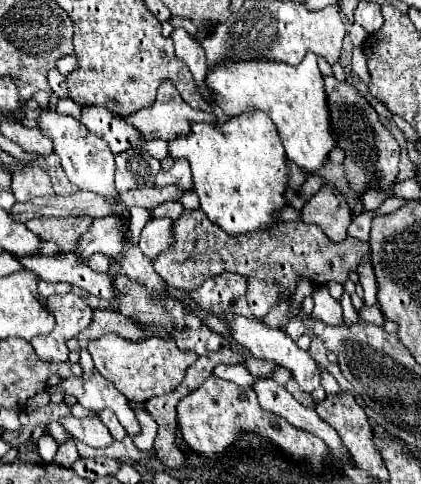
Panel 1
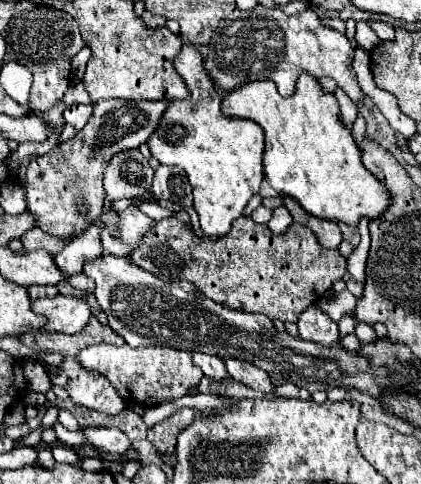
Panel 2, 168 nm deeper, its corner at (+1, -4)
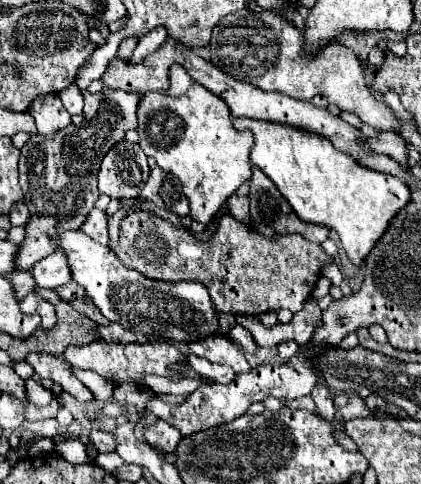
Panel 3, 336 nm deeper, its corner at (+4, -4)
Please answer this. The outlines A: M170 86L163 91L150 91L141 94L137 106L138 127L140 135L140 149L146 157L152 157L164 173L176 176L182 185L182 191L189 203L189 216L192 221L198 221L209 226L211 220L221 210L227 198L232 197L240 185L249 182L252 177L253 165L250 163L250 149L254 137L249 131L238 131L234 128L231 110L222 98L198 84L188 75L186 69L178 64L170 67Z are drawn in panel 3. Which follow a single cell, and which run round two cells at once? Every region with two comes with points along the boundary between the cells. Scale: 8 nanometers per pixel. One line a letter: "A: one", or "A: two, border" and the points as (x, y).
A: one

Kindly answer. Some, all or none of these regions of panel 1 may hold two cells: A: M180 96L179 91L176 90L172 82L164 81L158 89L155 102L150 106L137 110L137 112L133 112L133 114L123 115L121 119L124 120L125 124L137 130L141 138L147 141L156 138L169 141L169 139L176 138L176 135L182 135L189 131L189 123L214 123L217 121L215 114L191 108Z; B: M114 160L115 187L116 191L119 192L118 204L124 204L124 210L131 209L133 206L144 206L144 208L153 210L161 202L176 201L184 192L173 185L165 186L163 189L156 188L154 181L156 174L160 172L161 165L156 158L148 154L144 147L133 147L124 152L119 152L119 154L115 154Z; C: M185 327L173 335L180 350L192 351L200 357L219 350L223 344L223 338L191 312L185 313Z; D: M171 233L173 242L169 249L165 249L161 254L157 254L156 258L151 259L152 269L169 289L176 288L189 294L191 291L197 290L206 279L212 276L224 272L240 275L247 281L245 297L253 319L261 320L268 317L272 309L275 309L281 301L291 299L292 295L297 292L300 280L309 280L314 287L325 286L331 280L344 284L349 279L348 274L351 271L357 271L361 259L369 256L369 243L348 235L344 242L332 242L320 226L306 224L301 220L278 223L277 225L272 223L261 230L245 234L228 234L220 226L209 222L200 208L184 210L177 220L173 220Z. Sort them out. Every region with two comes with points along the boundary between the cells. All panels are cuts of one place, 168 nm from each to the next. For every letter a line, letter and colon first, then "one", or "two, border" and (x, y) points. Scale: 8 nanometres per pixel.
A: one
B: two, border (154, 185), (150, 187), (135, 187), (119, 193)
C: one
D: one

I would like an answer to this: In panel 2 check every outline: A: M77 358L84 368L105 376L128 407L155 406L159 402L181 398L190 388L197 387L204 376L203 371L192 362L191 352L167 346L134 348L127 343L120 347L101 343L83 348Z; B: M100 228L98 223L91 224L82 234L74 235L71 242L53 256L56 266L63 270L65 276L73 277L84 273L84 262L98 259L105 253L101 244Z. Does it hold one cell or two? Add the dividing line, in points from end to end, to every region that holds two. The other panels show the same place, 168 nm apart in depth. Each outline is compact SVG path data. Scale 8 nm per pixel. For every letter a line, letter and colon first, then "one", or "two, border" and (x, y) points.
A: one
B: one

